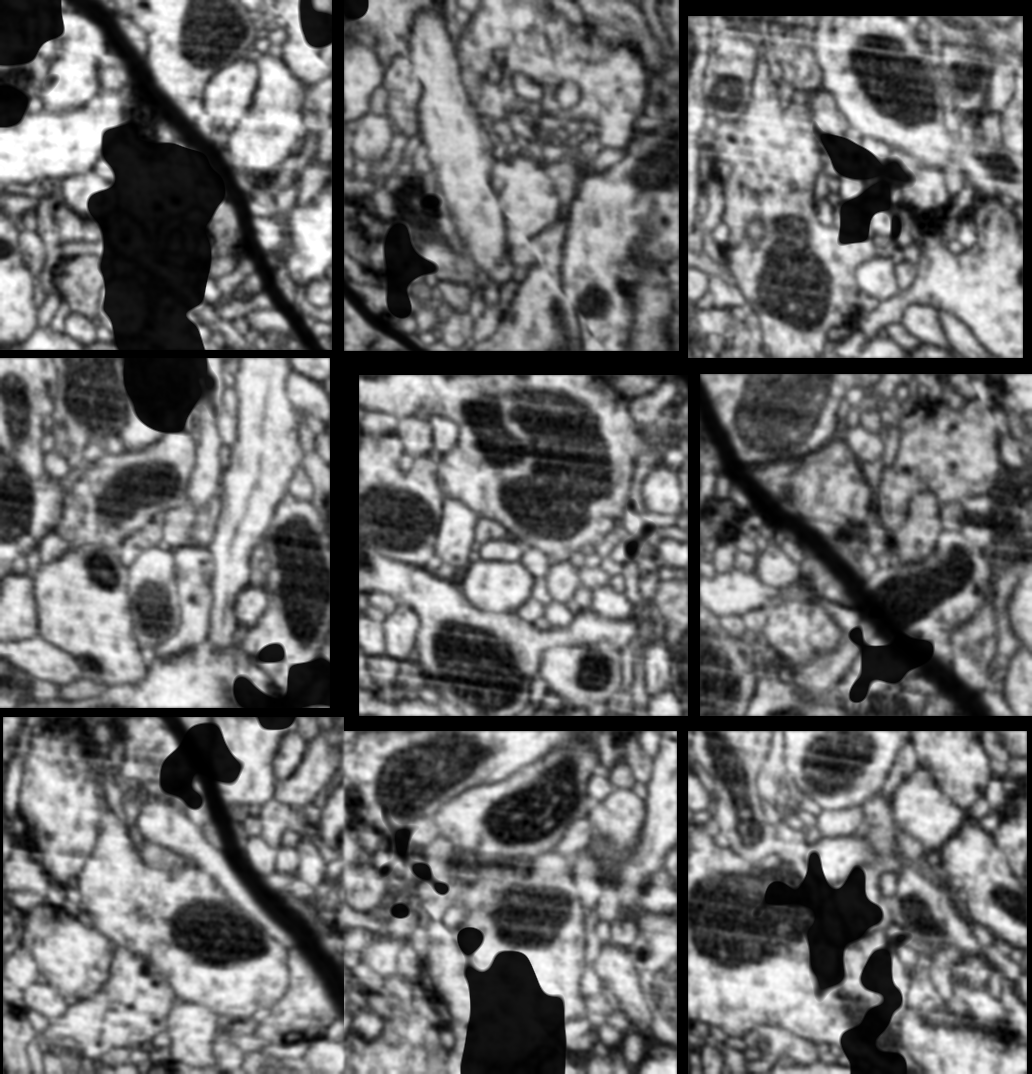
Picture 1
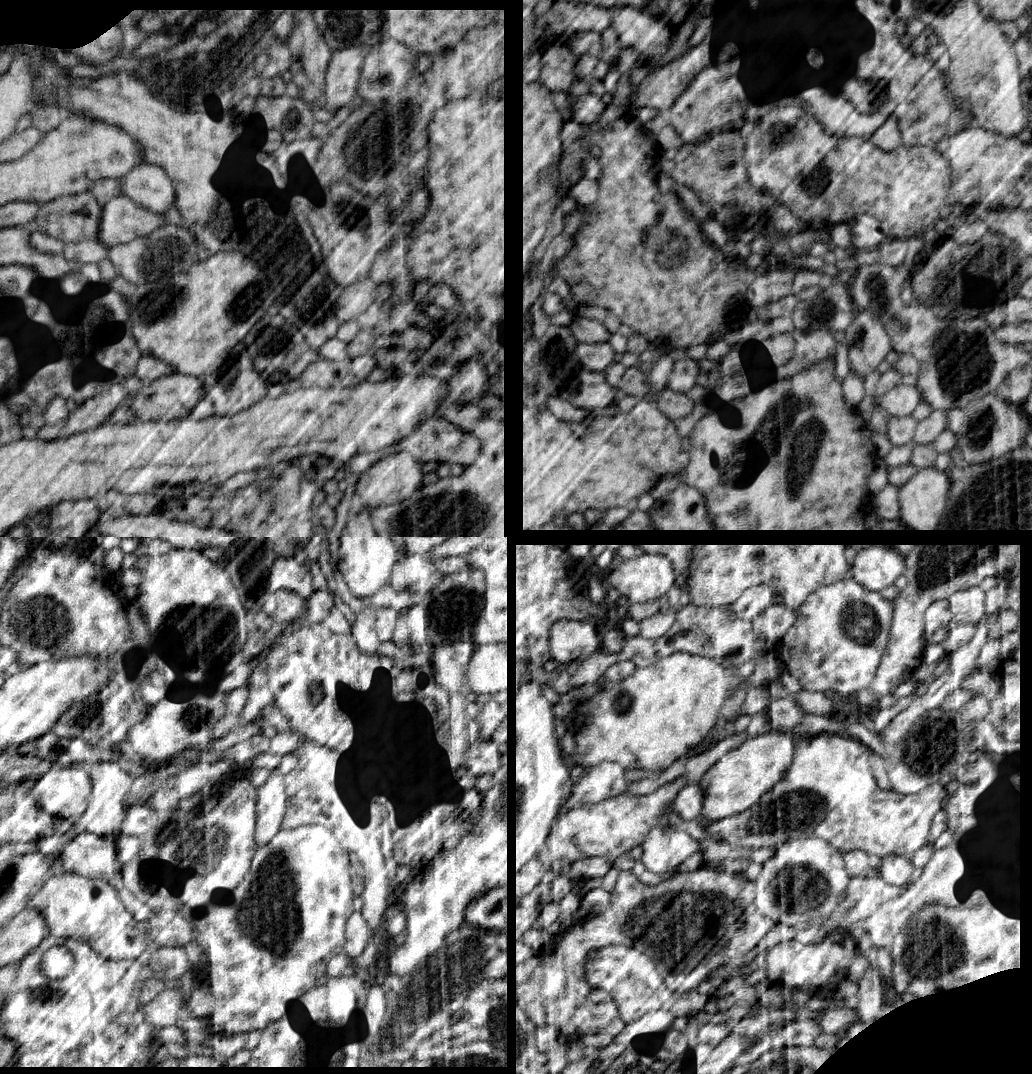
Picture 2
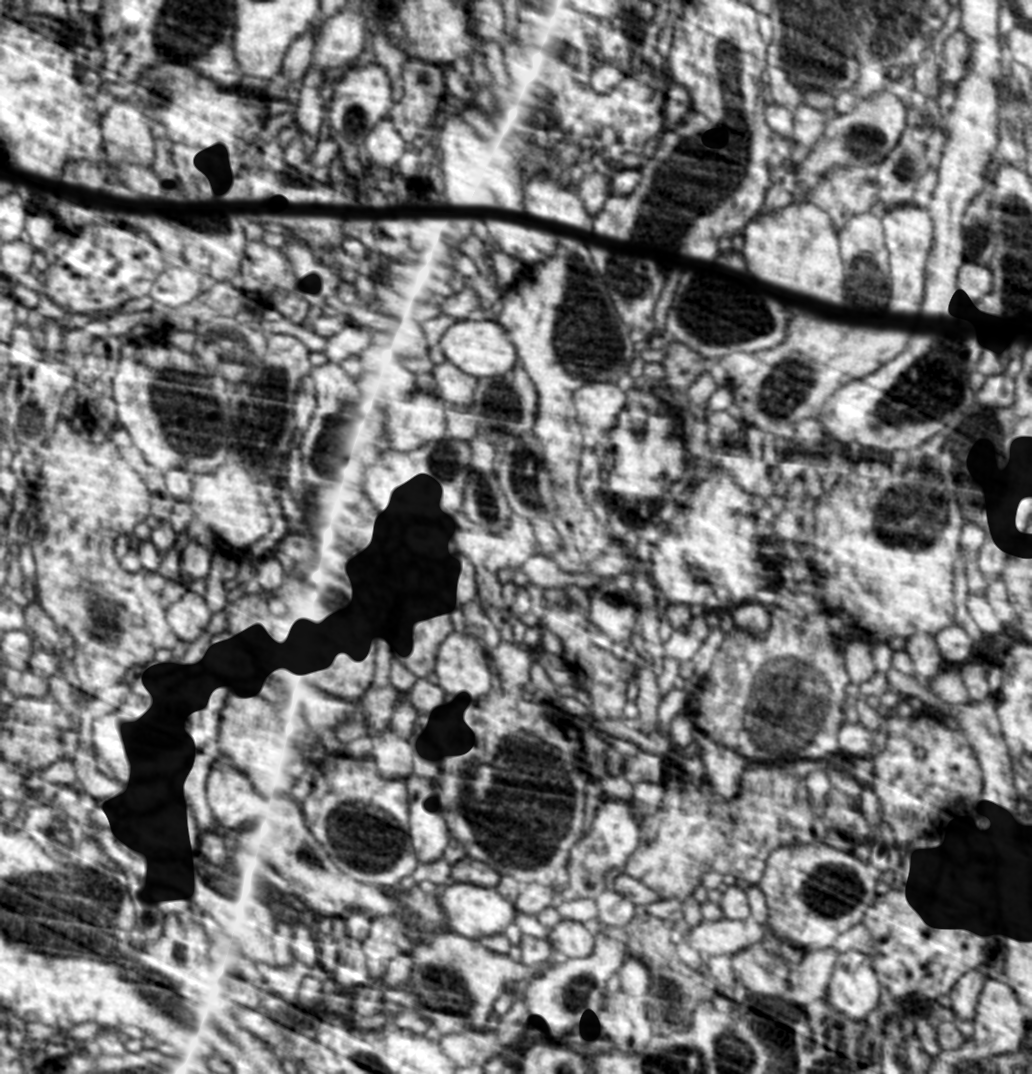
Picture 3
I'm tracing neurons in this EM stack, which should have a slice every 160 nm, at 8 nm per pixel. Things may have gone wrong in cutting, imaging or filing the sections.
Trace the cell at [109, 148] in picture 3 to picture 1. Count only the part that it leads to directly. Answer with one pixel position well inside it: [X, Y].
[158, 822]

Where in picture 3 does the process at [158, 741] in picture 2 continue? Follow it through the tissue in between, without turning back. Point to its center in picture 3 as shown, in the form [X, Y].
[384, 147]

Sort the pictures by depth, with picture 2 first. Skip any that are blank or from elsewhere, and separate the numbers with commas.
2, 1, 3

